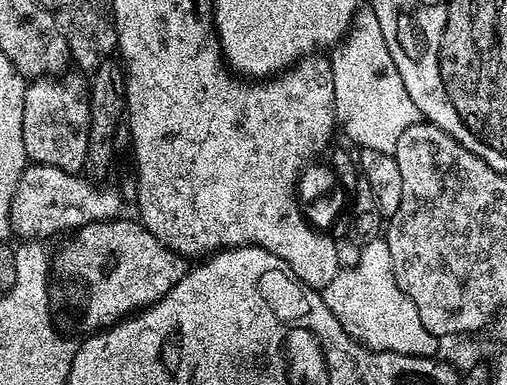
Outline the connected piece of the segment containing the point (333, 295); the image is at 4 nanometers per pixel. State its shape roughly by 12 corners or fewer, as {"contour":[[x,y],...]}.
{"contour":[[387,240],[322,290],[353,339],[379,353],[438,349],[398,287]]}

